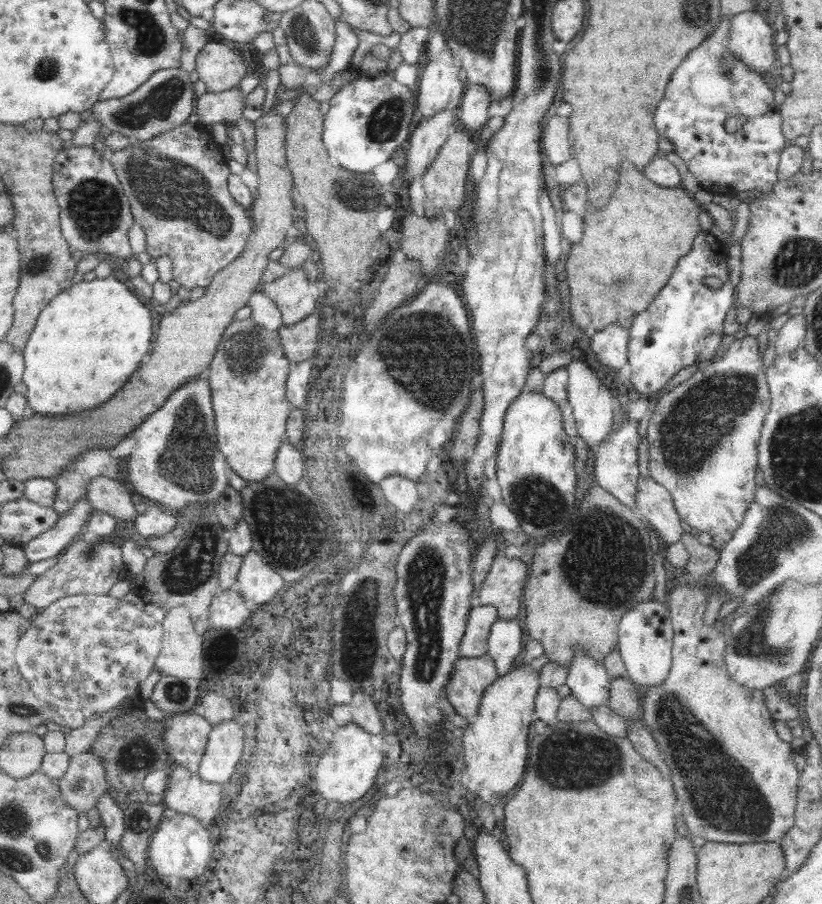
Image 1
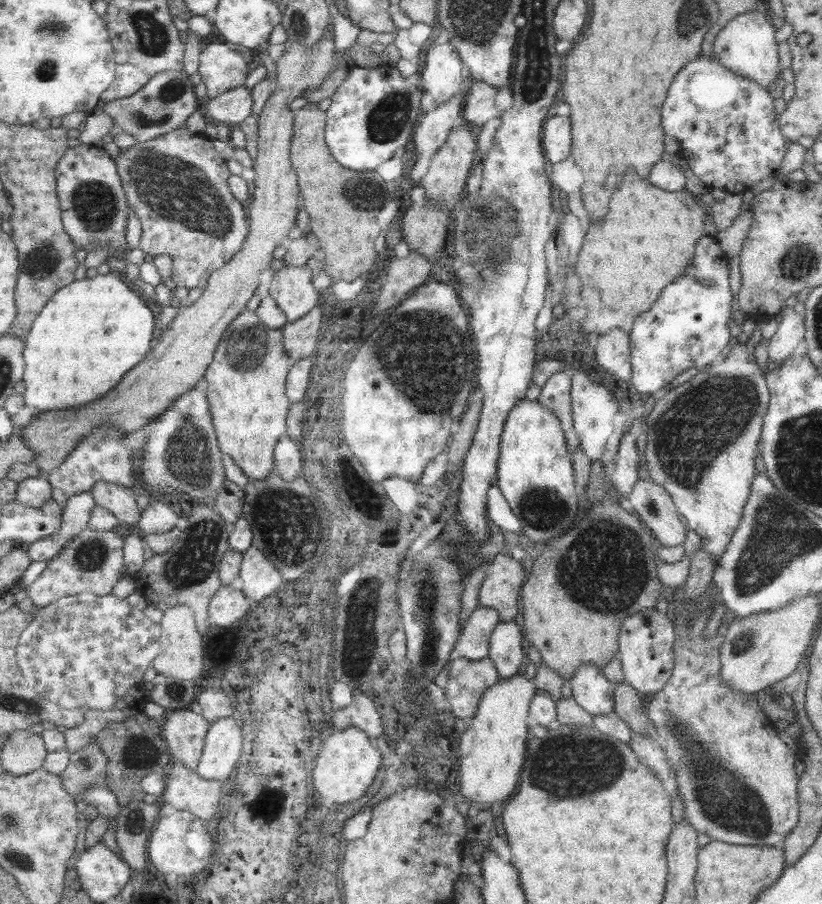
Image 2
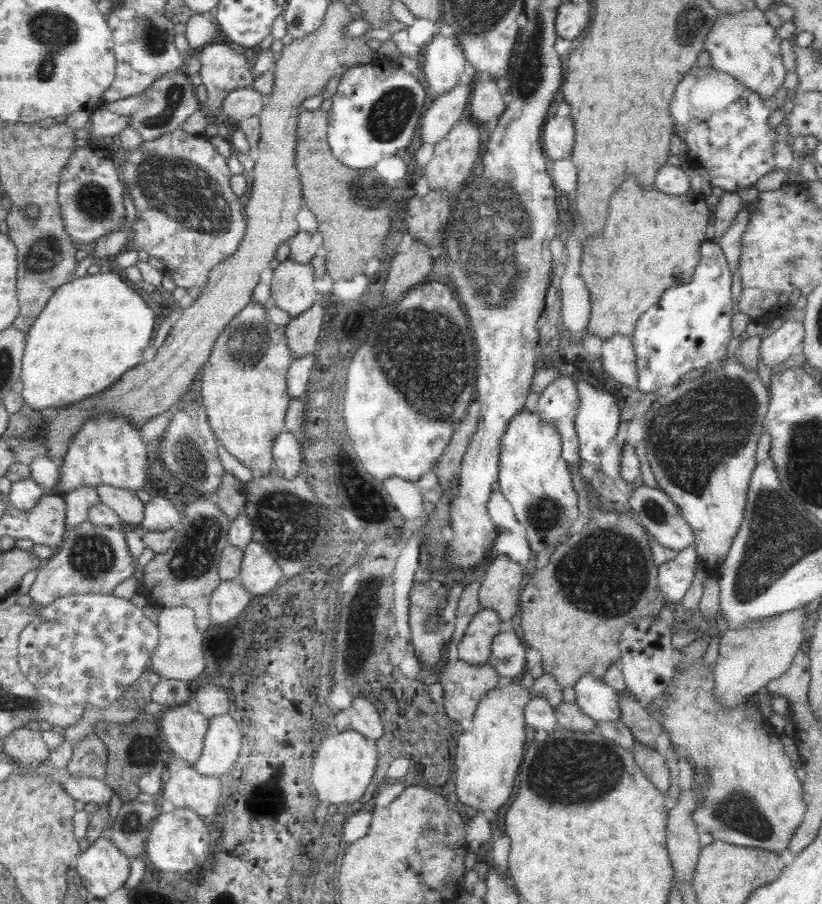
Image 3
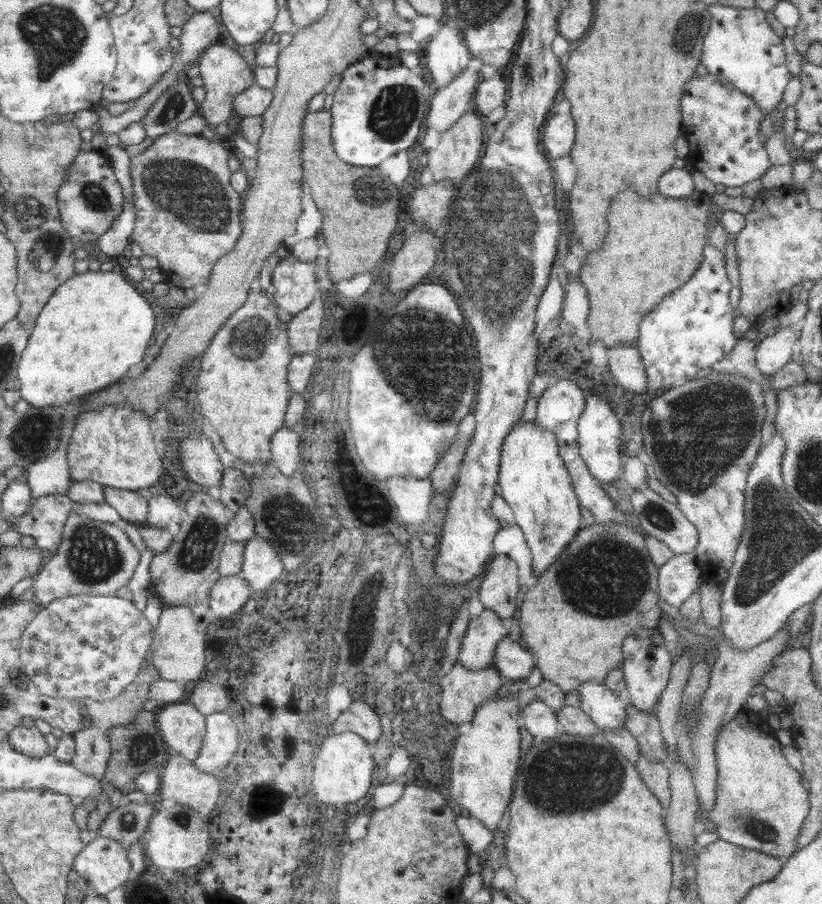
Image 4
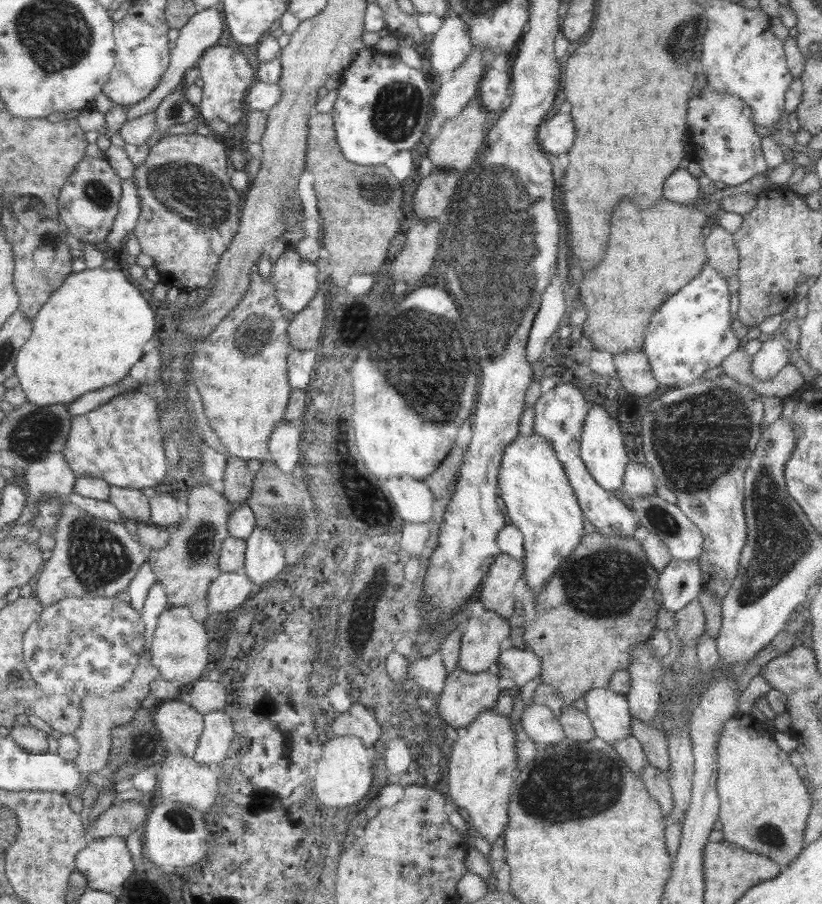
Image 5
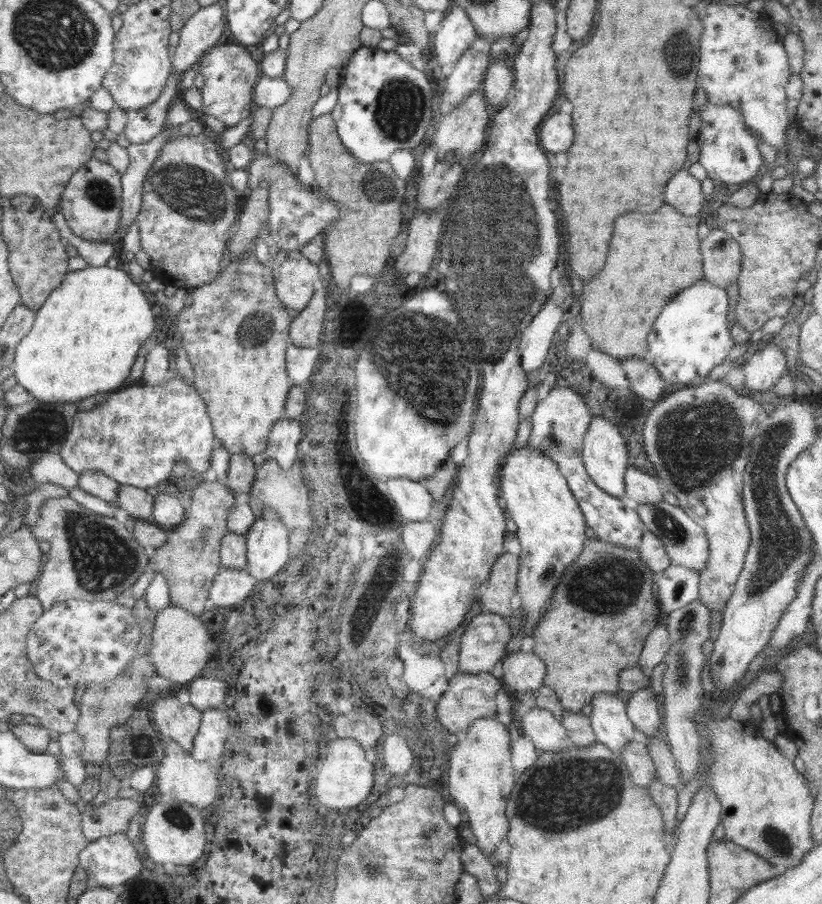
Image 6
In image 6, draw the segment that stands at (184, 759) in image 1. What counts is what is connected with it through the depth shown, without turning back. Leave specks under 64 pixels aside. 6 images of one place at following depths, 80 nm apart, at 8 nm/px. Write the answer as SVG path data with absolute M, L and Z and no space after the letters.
M174 696L154 699L149 711L154 727L164 739L175 740L184 750L191 752L203 711L190 703L182 704Z

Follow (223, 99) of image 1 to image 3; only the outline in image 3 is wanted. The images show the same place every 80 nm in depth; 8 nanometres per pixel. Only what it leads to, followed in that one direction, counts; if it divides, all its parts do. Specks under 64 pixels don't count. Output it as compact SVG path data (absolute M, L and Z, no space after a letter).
M254 87L237 88L222 102L222 112L239 122L254 115L259 116L266 103L267 97L262 97Z

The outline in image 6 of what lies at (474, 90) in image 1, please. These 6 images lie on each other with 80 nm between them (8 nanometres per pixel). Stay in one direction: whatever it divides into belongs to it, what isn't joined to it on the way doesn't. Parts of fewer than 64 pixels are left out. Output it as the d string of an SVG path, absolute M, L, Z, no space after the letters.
M504 62L491 64L486 70L482 91L488 105L503 106L506 103L513 86L513 74L510 72Z

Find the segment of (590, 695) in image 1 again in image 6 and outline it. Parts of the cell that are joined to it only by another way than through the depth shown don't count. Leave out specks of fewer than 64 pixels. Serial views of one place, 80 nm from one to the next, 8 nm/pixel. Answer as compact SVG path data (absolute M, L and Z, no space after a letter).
M617 693L595 694L591 704L592 714L589 719L597 741L605 744L616 754L621 754L627 742L644 738L644 734L637 731L628 718L626 704Z

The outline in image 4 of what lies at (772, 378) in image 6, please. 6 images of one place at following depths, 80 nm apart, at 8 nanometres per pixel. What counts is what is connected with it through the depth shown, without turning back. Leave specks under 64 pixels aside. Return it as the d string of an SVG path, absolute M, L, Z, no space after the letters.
M783 324L761 341L756 348L755 363L762 374L773 376L792 360L792 348L799 339L799 331L799 327Z

